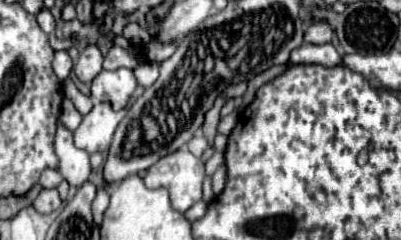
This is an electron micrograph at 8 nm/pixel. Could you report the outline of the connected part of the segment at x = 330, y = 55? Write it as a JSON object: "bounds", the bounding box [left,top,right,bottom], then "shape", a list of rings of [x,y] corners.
{"bounds":[291,43,341,67],"shape":[[[303,43],[301,47],[291,51],[291,65],[321,65],[321,67],[335,67],[341,63],[341,55],[335,51],[331,43],[313,45]]]}

